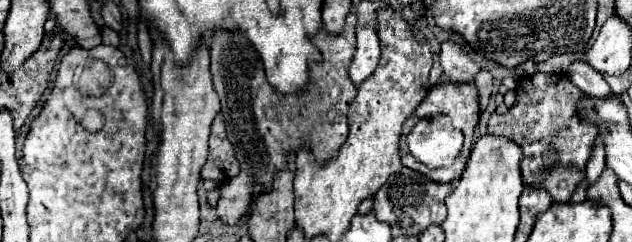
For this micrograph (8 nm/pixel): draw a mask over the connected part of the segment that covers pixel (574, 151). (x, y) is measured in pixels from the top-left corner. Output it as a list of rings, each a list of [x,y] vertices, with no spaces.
[[[536,73],[532,77],[524,77],[518,81],[514,107],[510,107],[510,111],[504,115],[494,113],[488,121],[488,135],[506,137],[508,141],[514,141],[516,145],[522,147],[524,157],[520,161],[520,171],[522,171],[524,183],[546,189],[556,203],[568,203],[576,185],[580,181],[584,181],[586,163],[592,153],[592,143],[596,139],[596,125],[590,121],[584,121],[576,107],[576,103],[582,97],[584,97],[584,93],[570,81],[570,77],[566,73],[556,73],[556,75]]]

